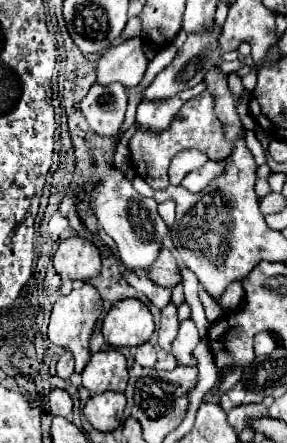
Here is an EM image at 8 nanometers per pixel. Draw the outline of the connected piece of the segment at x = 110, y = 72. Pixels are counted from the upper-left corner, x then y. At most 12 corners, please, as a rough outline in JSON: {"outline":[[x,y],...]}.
{"outline":[[140,37],[110,47],[98,83],[136,87],[148,61]]}

